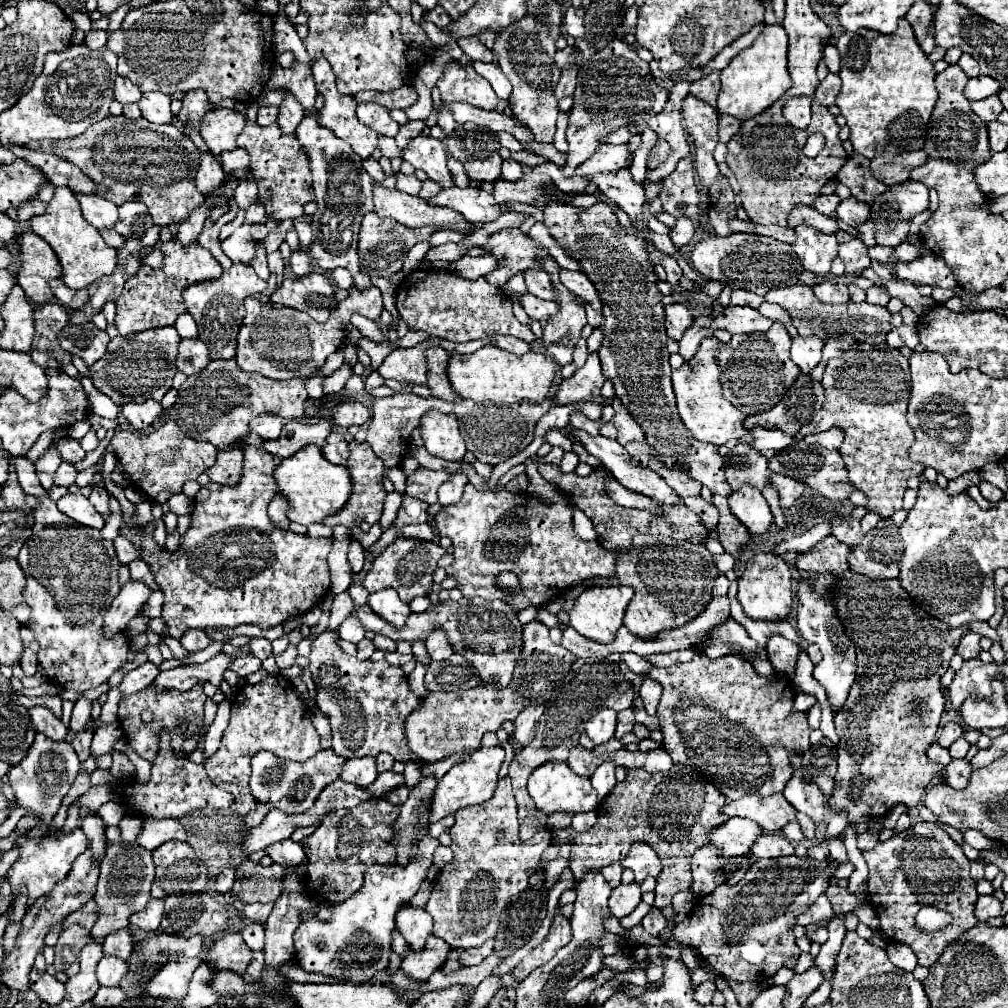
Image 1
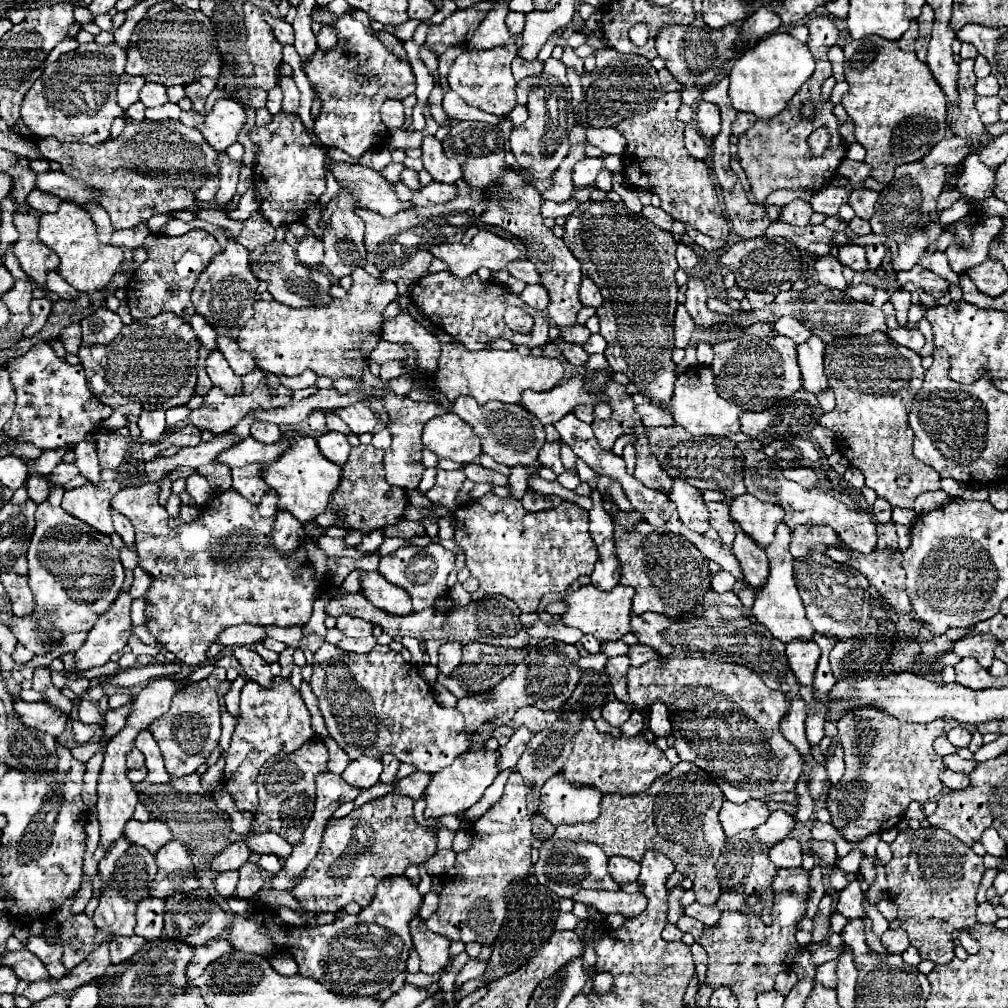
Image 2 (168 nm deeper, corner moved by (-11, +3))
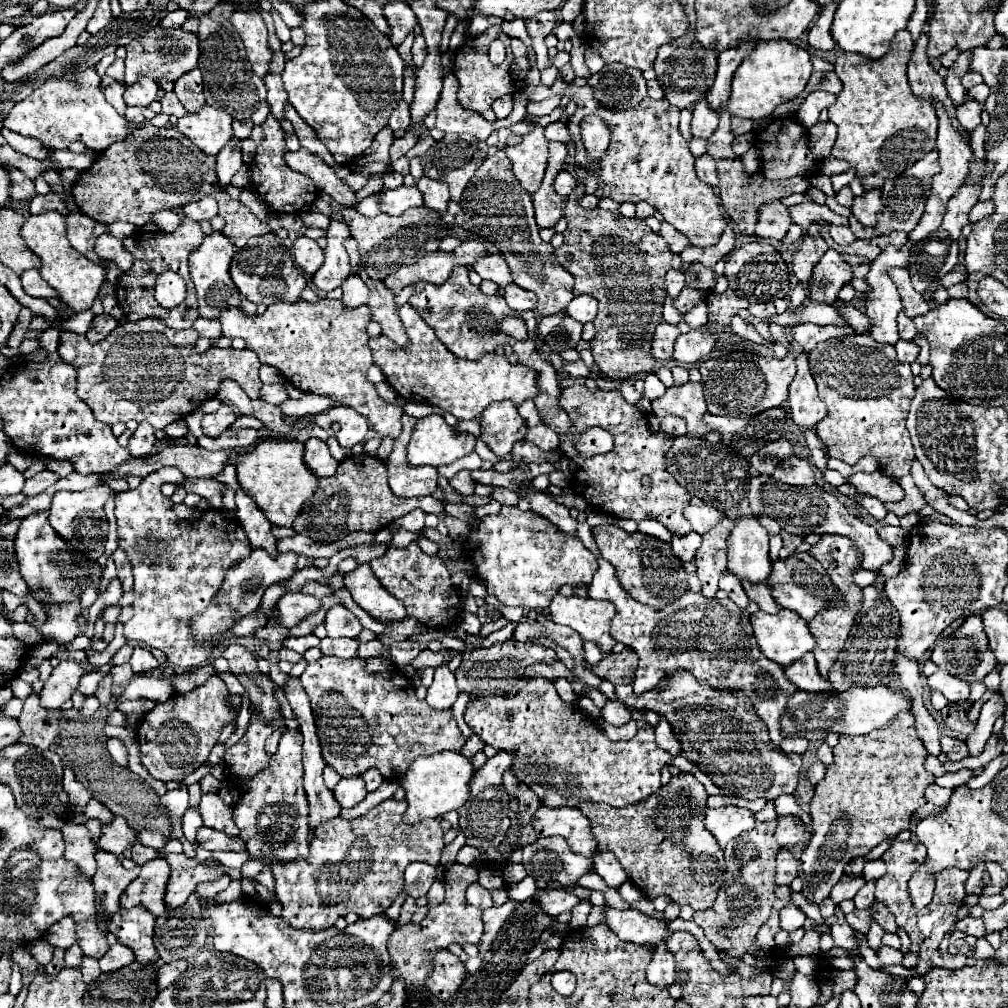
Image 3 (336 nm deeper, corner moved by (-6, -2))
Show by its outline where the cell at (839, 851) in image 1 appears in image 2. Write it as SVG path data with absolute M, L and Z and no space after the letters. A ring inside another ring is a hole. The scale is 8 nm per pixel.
M864 856L862 858L859 872L863 875L863 878L867 881L869 885L873 883L875 879L875 868L873 866L873 863L867 856Z

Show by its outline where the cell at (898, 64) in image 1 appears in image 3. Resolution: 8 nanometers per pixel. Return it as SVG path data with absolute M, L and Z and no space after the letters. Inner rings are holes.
M902 30L894 36L894 44L886 56L870 60L860 54L844 52L834 64L834 72L842 80L844 90L838 94L836 104L828 108L830 122L838 126L838 140L832 154L850 162L864 190L882 188L888 178L908 168L908 158L912 166L918 158L936 148L938 118L934 106L914 96L906 78L910 54L912 36L908 30Z

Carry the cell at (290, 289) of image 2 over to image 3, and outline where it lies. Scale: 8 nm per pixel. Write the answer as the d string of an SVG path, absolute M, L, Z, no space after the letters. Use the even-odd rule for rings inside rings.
M274 232L250 238L244 248L234 252L234 258L230 262L230 276L244 300L264 306L270 306L272 302L278 300L296 302L300 298L300 292L306 288L304 274L300 272L298 266L294 266L294 260L288 248L284 246L284 240L280 240Z

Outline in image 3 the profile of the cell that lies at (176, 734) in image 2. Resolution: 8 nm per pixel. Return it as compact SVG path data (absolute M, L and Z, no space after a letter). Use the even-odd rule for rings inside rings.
M212 676L206 684L186 694L170 696L166 702L156 704L150 712L144 714L136 730L140 762L156 780L182 780L206 762L222 728L234 720L236 708L230 704L230 692L218 676Z

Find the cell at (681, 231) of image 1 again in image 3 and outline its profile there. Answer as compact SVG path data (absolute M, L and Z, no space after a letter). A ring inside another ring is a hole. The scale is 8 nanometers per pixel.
M670 270L664 278L664 286L666 286L666 294L668 298L676 300L680 290L684 288L684 272L682 270Z

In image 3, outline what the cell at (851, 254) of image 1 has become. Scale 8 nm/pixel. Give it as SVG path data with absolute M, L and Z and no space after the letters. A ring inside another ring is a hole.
M828 250L814 266L812 278L806 284L810 300L822 300L824 304L834 304L838 292L844 284L852 280L852 266L842 260L836 250Z

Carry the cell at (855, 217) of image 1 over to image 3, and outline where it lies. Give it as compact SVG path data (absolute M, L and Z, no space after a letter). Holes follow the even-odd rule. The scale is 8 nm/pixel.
M872 188L866 190L860 198L854 198L852 214L864 224L864 226L874 226L878 222L878 214L882 212L882 190Z

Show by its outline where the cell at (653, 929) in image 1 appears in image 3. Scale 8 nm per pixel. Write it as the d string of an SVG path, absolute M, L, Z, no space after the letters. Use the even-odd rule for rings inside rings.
M658 944L658 948L654 950L646 978L656 988L670 988L674 984L674 956L666 950L666 944Z

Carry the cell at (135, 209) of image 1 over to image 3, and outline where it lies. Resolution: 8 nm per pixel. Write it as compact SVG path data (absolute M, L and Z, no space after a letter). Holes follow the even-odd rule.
M102 234L96 238L96 246L94 246L96 254L102 258L102 260L110 260L114 262L122 272L130 270L132 266L132 256L130 252L124 250L122 242L110 234Z

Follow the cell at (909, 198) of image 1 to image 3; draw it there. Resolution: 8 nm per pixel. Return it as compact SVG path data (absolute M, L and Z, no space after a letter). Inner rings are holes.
M932 150L928 152L922 160L918 160L912 168L908 168L904 174L896 176L894 180L888 180L882 188L882 200L884 200L884 212L878 216L878 226L876 232L878 234L890 234L894 230L904 230L910 232L926 206L926 196L930 196L930 188L932 188L932 176L936 176L940 172L938 168L938 152Z

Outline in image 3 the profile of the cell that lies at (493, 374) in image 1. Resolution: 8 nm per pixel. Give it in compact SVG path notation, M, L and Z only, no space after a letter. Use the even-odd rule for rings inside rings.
M404 304L398 310L400 320L406 326L410 344L396 346L386 336L376 336L368 340L374 354L374 364L380 366L390 386L408 402L426 402L446 410L460 420L478 420L484 408L492 402L512 400L520 406L524 400L536 396L536 372L522 364L510 364L506 356L486 354L480 360L462 360L454 356L434 334L434 330L418 316L418 312Z

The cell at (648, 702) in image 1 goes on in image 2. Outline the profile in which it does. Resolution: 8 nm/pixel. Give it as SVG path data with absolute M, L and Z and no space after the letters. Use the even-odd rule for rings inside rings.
M655 701L649 709L651 709L651 713L649 713L649 729L651 729L651 733L655 737L671 735L671 719L669 719L669 711L667 711L665 703Z

